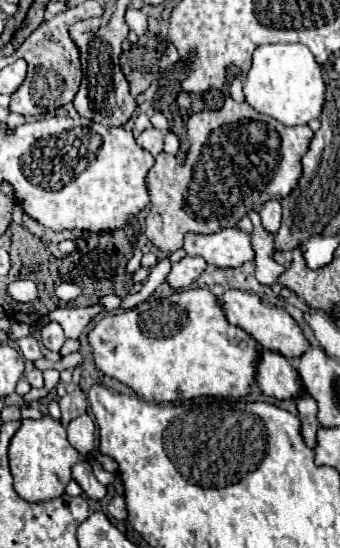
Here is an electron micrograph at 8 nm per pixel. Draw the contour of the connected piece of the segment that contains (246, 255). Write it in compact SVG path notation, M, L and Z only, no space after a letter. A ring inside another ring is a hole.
M223 229L213 235L189 233L183 245L187 255L199 255L217 269L241 267L255 259L251 237L239 229Z

